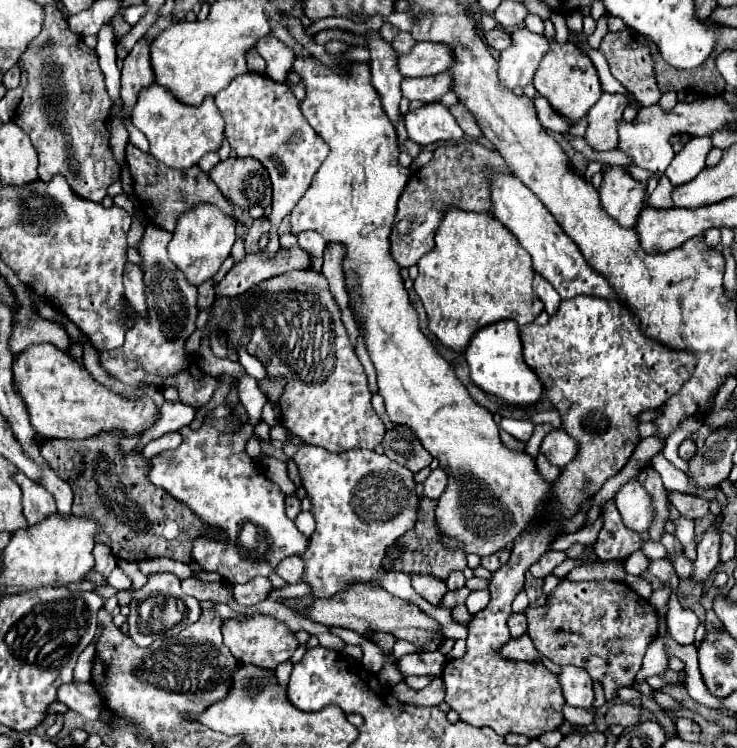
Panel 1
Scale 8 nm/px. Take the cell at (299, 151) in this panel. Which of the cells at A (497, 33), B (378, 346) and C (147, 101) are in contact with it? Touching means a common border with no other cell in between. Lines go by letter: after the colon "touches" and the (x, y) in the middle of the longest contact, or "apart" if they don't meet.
A: apart
B: touches (323, 160)
C: touches (221, 115)

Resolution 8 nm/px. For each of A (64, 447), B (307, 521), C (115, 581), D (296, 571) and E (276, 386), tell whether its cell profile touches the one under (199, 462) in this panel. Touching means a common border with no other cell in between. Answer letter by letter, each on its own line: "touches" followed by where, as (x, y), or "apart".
A: touches (185, 505)
B: touches (299, 529)
C: apart
D: touches (284, 559)
E: touches (263, 391)

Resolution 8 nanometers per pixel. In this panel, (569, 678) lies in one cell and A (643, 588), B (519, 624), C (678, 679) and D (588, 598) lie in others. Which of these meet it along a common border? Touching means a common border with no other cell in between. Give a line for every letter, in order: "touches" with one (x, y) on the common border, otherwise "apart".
A: apart
B: apart
C: apart
D: touches (581, 667)

